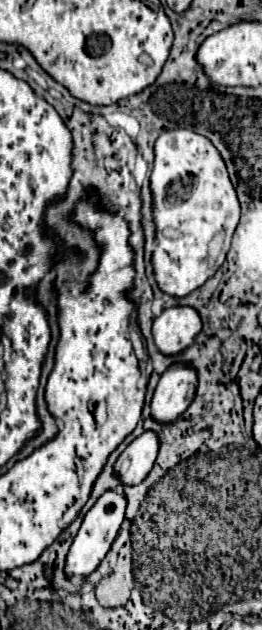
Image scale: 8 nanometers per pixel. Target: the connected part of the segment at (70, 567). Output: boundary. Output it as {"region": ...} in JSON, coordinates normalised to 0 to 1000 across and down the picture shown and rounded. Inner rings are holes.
{"region":[[[405,778],[366,794],[366,800],[321,819],[321,829],[313,829],[313,835],[282,854],[282,863],[252,883],[252,911],[260,914],[336,914],[366,905],[382,889],[420,873],[420,863],[435,860],[435,854],[481,822],[481,803],[489,803],[489,794],[473,787],[473,781],[443,781],[443,778]]]}

